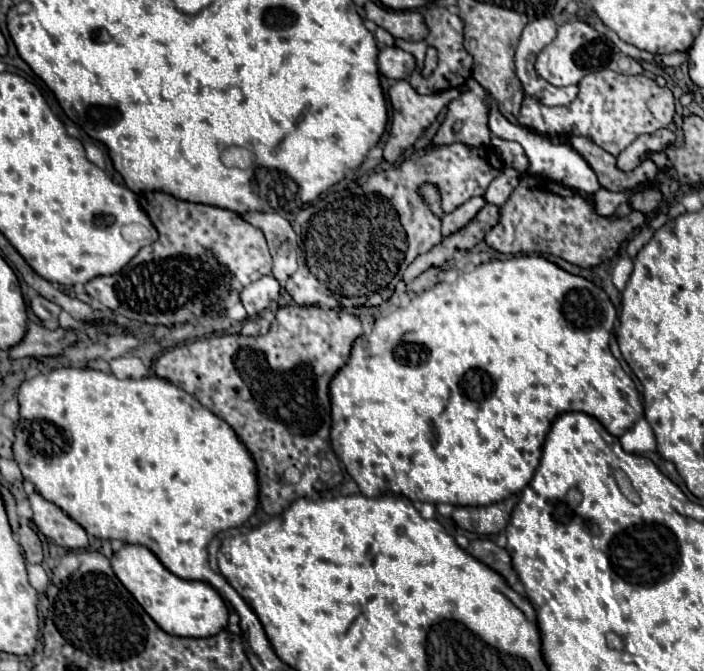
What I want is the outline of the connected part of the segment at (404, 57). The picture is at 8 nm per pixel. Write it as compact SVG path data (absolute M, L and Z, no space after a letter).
M381 47L377 63L379 63L379 71L389 79L403 79L415 69L413 55L397 47Z

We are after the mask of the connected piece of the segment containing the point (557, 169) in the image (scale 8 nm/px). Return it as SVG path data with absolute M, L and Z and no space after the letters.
M491 105L491 111L489 111L489 129L495 137L499 139L505 139L505 141L517 141L523 149L525 149L525 155L529 157L529 173L531 175L539 175L539 177L547 177L547 179L553 179L573 191L579 191L579 193L597 193L601 189L599 181L597 181L597 175L595 171L589 167L589 163L569 145L569 143L561 143L561 145L551 145L549 139L545 139L543 135L537 135L533 131L529 131L527 127L521 127L521 125L513 125L509 123L497 109L497 105Z

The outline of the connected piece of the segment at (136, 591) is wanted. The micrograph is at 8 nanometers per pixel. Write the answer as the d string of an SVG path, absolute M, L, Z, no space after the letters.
M123 545L113 557L111 567L125 589L137 599L147 615L169 635L205 639L227 627L229 611L219 591L207 581L187 581L173 575L163 563L143 545Z

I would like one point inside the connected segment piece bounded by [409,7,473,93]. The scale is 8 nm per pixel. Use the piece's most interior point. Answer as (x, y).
(446, 33)

